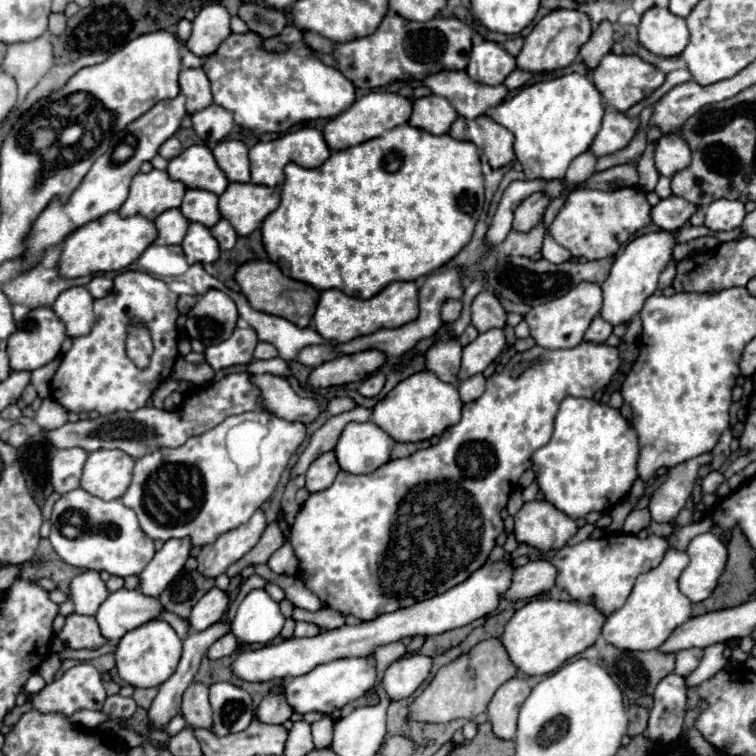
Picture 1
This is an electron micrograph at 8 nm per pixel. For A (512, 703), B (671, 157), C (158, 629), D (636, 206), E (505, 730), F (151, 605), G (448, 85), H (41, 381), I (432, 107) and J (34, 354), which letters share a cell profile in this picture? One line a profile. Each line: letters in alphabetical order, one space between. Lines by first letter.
A E
B
C
D
F
G
H
I
J

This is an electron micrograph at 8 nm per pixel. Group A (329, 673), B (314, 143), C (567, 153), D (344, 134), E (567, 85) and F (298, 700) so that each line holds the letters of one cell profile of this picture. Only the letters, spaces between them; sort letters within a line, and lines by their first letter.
A F
B
C E
D

